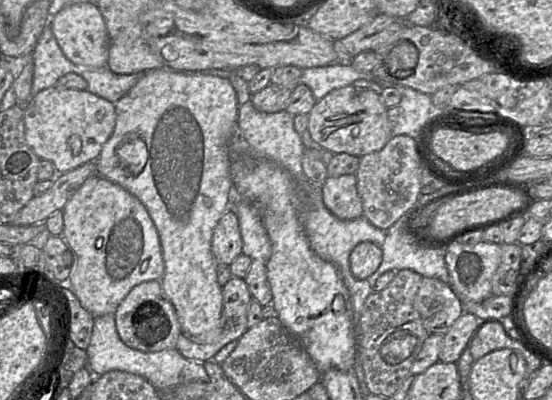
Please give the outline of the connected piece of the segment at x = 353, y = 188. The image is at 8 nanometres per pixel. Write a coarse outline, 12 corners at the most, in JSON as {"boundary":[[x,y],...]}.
{"boundary":[[355,174],[327,177],[318,191],[337,218],[363,216]]}

